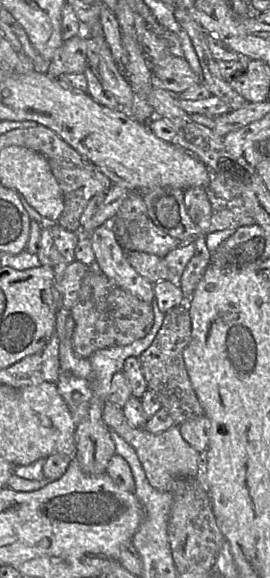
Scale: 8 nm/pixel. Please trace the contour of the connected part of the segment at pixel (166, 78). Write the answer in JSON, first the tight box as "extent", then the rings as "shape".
{"extent":[151,55,202,95],"shape":[[[167,55],[151,68],[154,86],[160,86],[173,95],[202,83],[183,56]]]}

